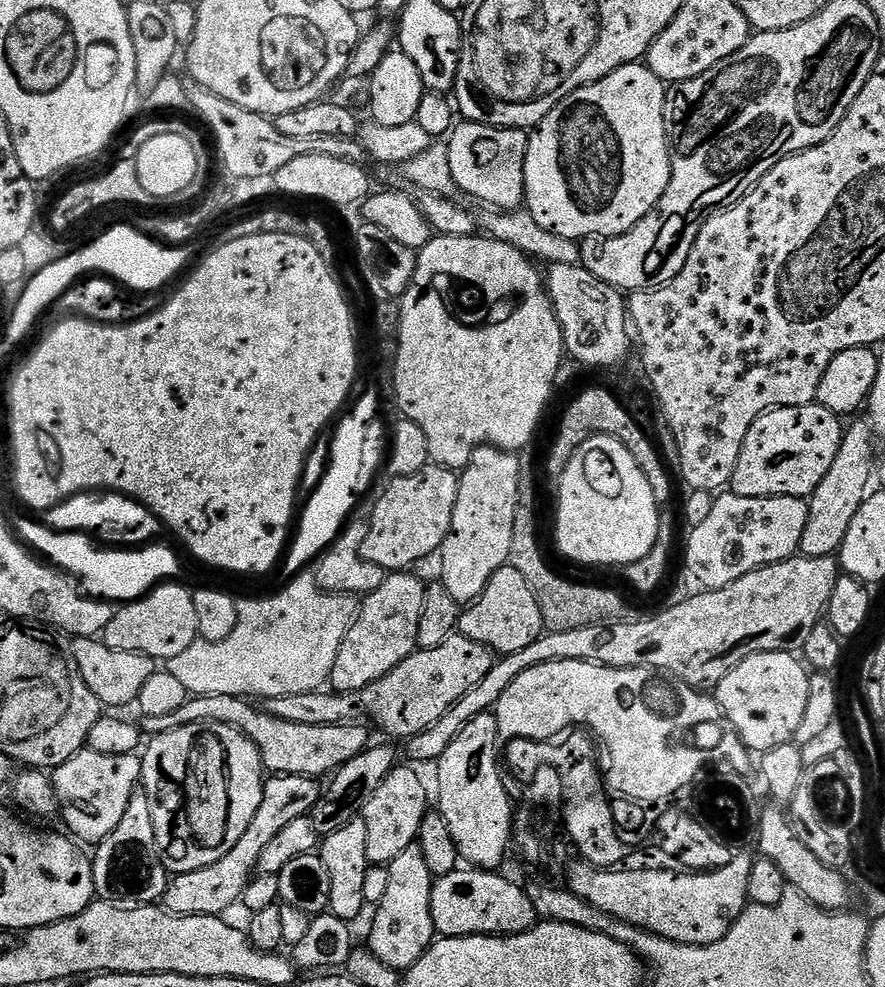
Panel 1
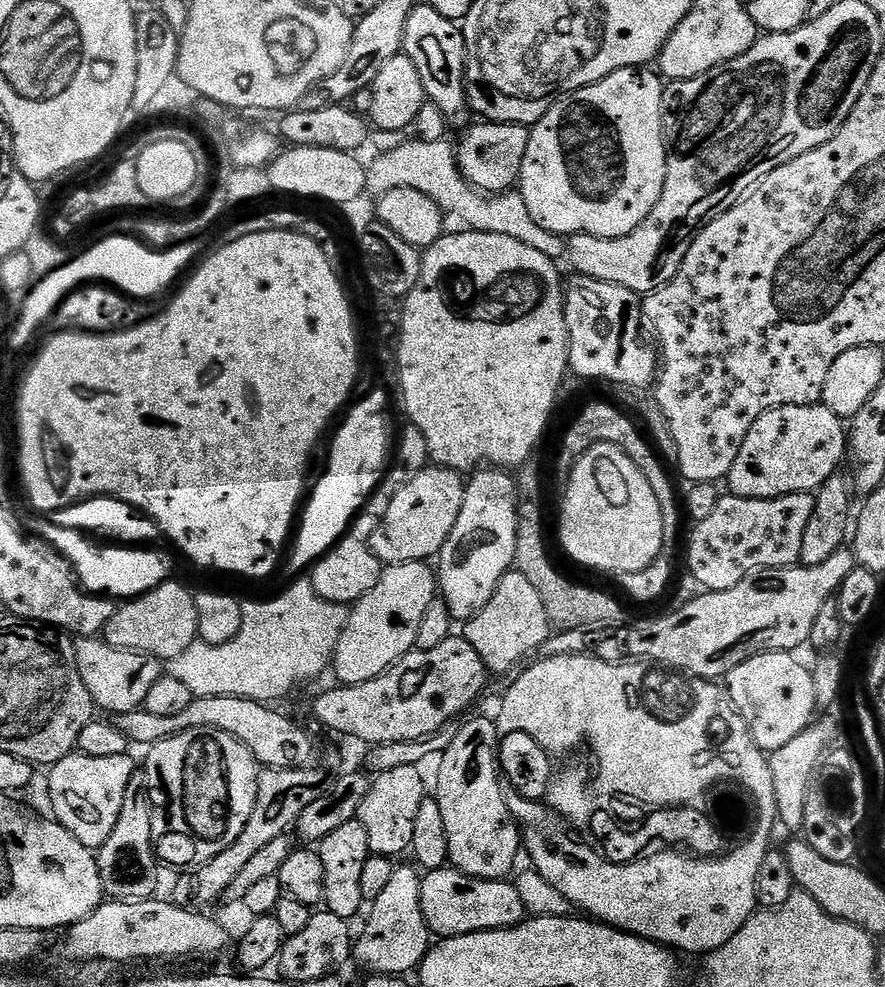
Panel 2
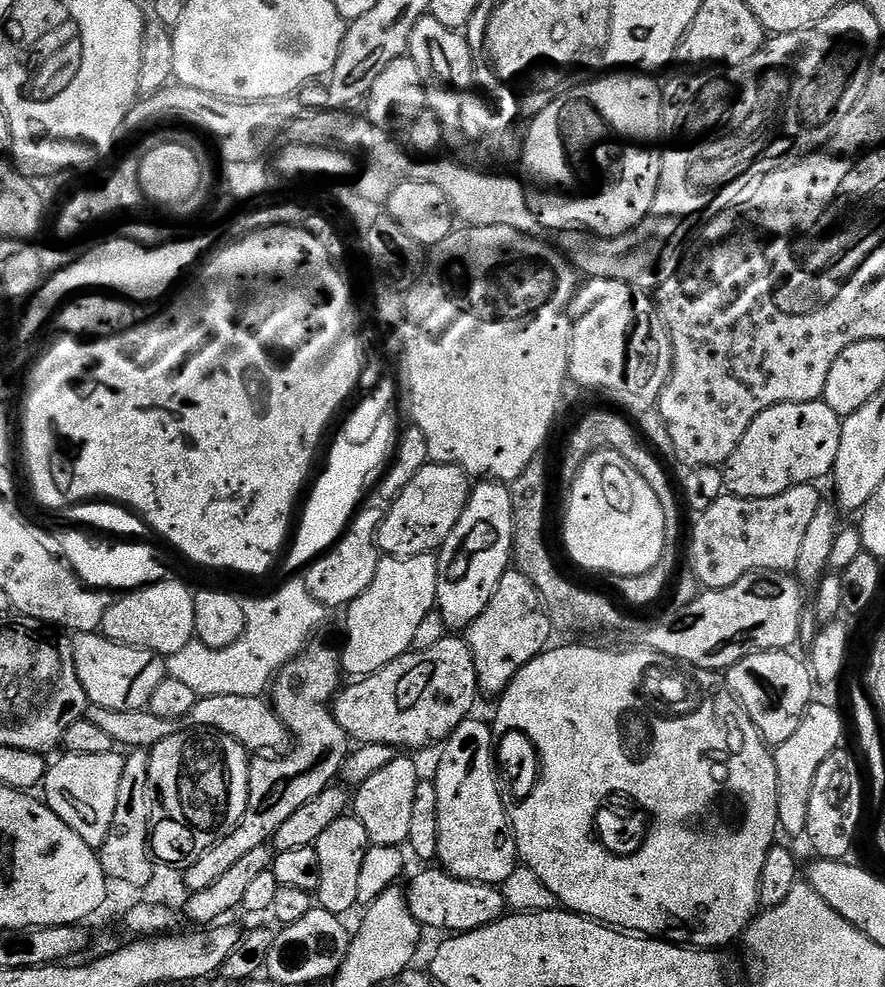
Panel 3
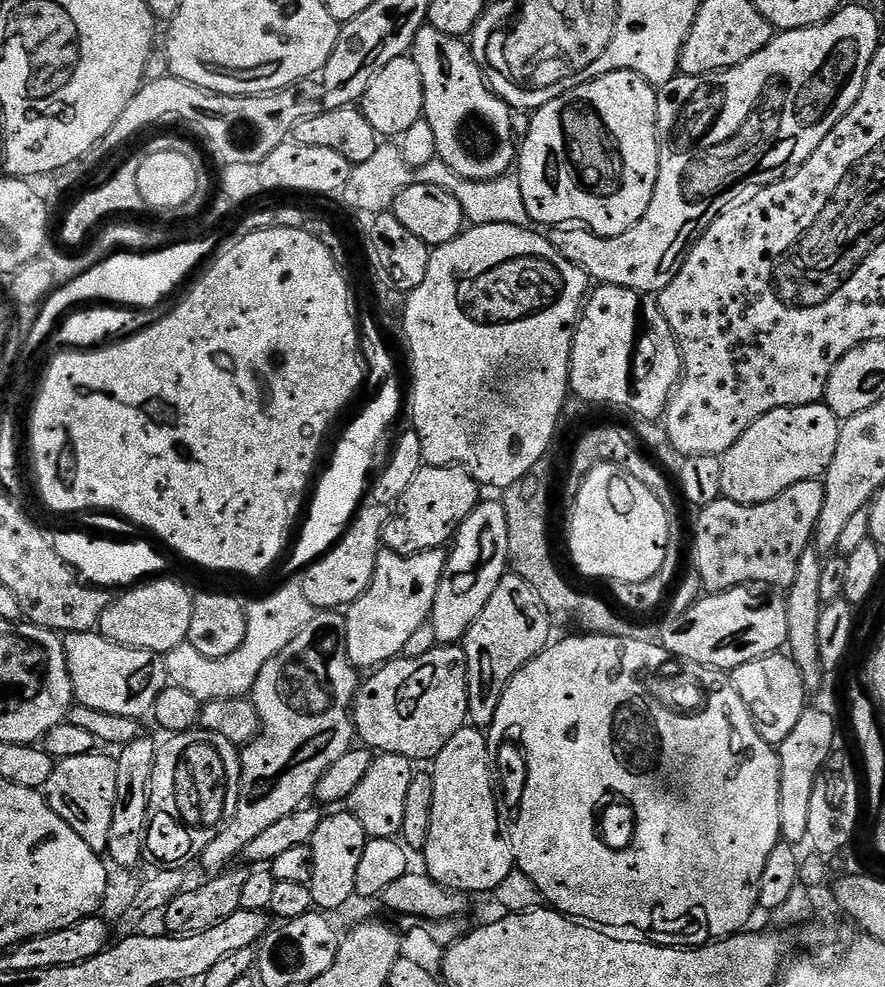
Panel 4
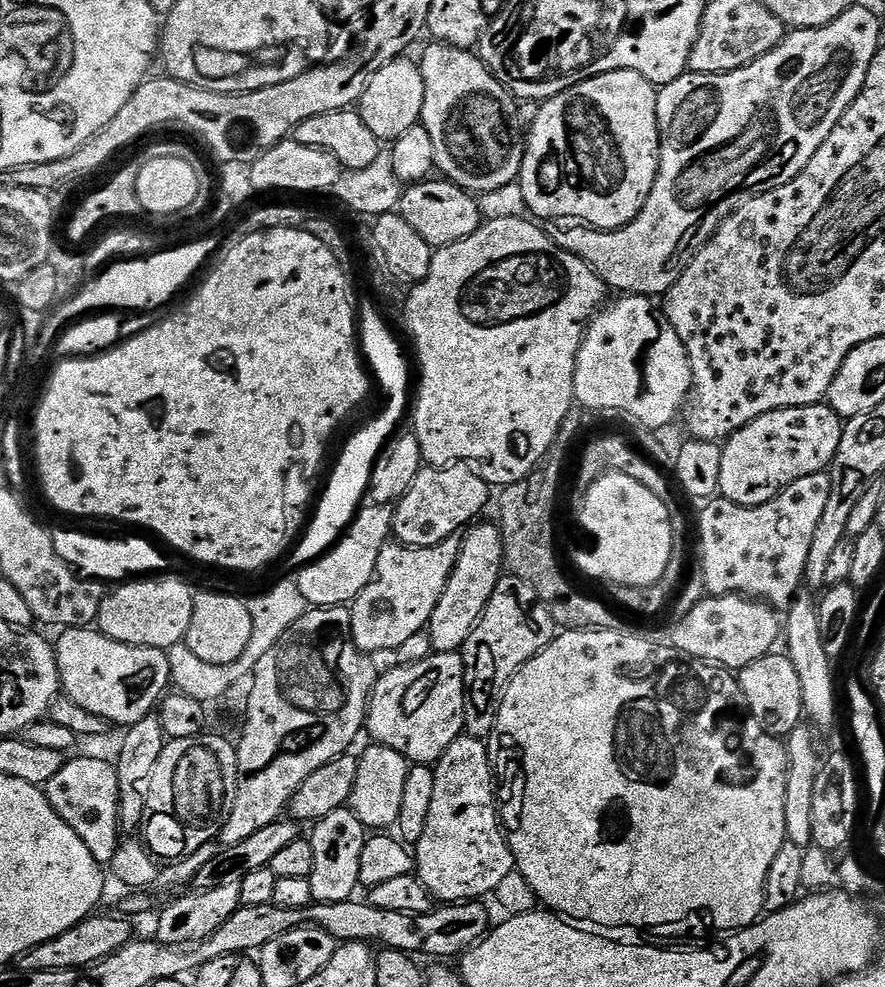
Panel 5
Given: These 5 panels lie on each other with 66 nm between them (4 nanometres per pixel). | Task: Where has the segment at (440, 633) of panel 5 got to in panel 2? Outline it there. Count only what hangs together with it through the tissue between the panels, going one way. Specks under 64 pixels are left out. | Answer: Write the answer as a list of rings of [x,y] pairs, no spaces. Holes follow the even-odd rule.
[[[495,466],[471,473],[464,486],[462,510],[442,546],[434,571],[438,577],[438,596],[446,602],[453,621],[466,622],[494,598],[498,582],[516,563],[516,510],[518,484],[507,471]]]

